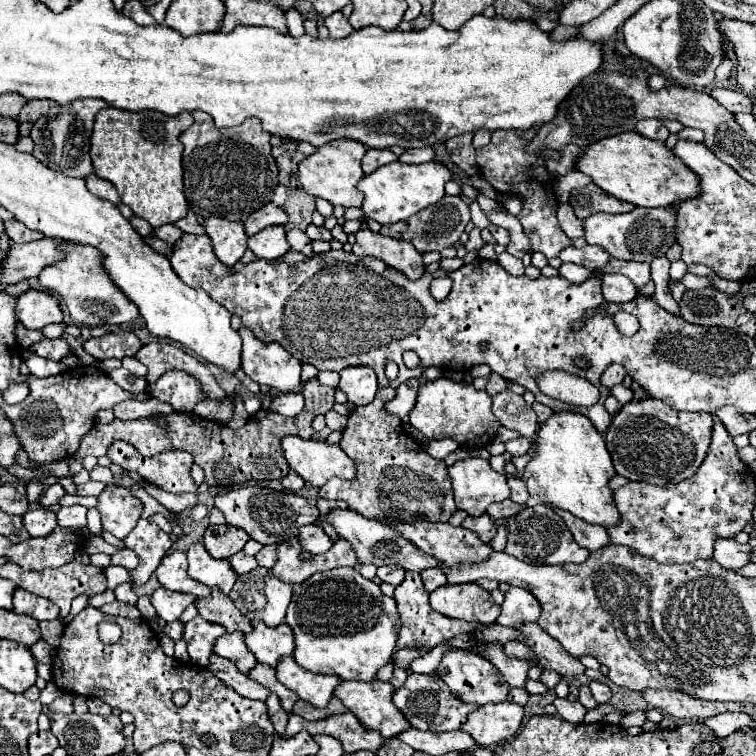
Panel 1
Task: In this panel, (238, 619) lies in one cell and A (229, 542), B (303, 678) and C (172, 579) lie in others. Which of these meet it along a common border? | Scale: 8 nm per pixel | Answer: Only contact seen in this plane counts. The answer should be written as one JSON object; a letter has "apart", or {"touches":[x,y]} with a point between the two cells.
{"A":"apart","B":"apart","C":{"touches":[206,596]}}

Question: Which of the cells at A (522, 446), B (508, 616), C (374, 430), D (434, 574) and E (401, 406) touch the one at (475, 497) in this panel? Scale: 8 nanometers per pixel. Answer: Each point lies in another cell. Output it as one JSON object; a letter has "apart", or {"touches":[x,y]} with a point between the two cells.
{"A":"apart","B":"apart","C":{"touches":[451,488]},"D":"apart","E":"apart"}

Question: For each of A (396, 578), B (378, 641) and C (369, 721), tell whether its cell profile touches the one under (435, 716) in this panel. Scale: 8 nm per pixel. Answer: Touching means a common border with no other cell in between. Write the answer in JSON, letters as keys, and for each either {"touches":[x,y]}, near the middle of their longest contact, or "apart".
{"A":"apart","B":"apart","C":{"touches":[399,709]}}

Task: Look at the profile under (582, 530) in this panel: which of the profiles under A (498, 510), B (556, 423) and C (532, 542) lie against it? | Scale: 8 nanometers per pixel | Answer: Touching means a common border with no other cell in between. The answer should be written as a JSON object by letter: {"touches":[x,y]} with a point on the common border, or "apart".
{"A":"apart","B":{"touches":[577,516]},"C":{"touches":[567,528]}}

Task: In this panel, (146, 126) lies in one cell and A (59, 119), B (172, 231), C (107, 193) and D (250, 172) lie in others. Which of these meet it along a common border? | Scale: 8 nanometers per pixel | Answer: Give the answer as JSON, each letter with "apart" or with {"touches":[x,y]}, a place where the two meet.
{"A":{"touches":[90,140]},"B":{"touches":[163,224]},"C":{"touches":[112,185]},"D":{"touches":[181,159]}}

